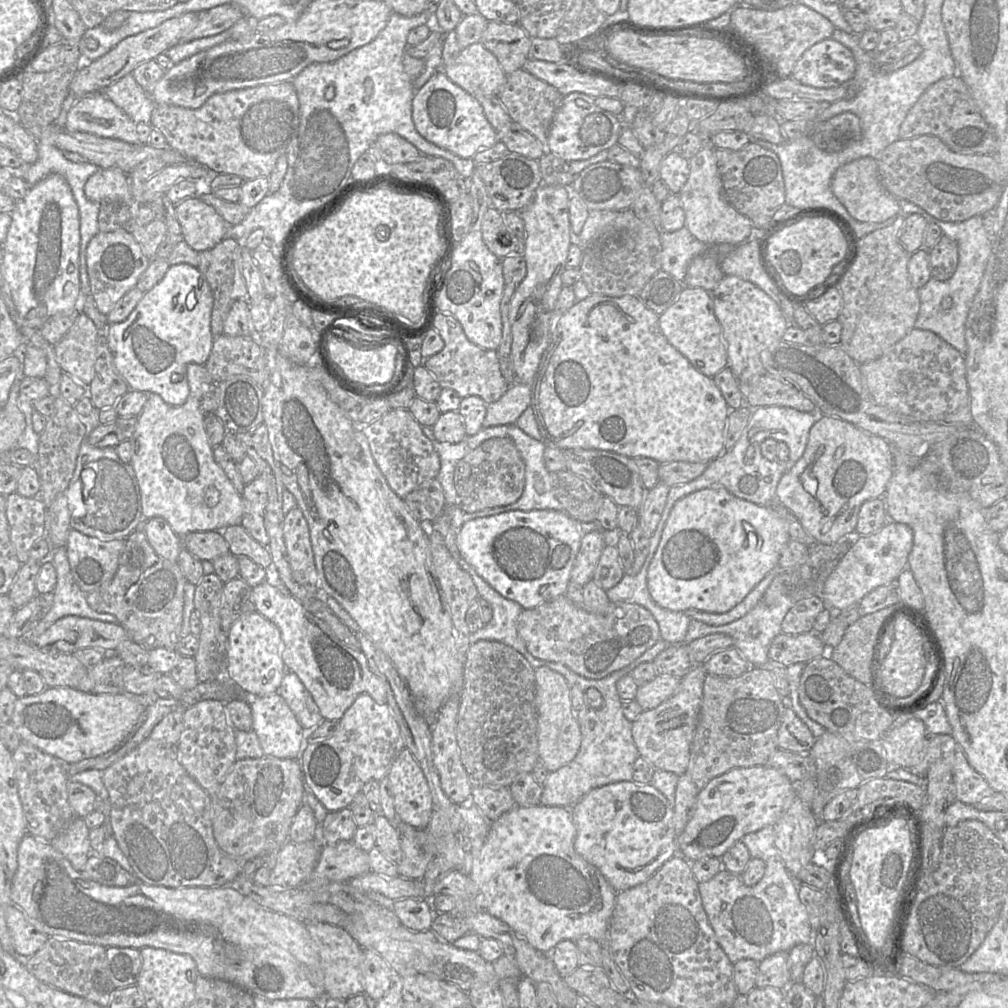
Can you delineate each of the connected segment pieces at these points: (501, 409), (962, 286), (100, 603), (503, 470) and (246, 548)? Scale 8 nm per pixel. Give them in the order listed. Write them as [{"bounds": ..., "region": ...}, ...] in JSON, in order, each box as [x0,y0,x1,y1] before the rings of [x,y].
[{"bounds":[482,384,531,427],"region":[[[510,384],[499,400],[488,404],[482,423],[483,427],[515,424],[520,415],[531,404],[531,399],[531,385]]]},{"bounds":[897,199,993,356],"region":[[[897,199],[902,215],[918,214],[928,223],[937,225],[944,235],[953,239],[958,248],[958,265],[954,275],[945,281],[931,278],[918,289],[920,308],[914,328],[935,333],[945,342],[965,356],[967,344],[965,339],[965,325],[969,309],[978,292],[987,260],[991,253],[993,237],[987,234],[982,226],[982,216],[973,216],[963,222],[945,222],[936,219],[915,204]]]},{"bounds":[86,530,188,650],"region":[[[142,530],[125,538],[116,575],[107,585],[86,594],[88,604],[96,611],[117,618],[137,645],[153,650],[174,649],[181,637],[184,613],[184,587],[188,581],[177,563],[162,559],[149,544]]]},{"bounds":[454,438,525,512],"region":[[[492,438],[469,451],[460,459],[454,471],[455,506],[466,512],[507,506],[522,495],[525,485],[525,464],[513,441]]]},{"bounds":[221,524,272,568],"region":[[[241,524],[228,526],[221,534],[229,545],[230,554],[247,557],[263,568],[272,564],[268,548],[253,539]]]}]

